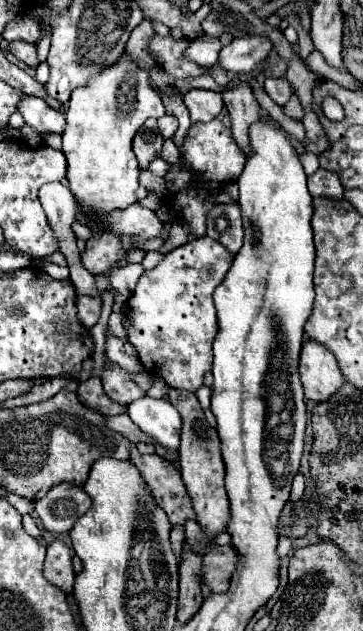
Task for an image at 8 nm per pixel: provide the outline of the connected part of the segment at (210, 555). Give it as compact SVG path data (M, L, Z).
M211 546L203 556L203 578L211 592L227 592L231 574L239 562L233 546Z

